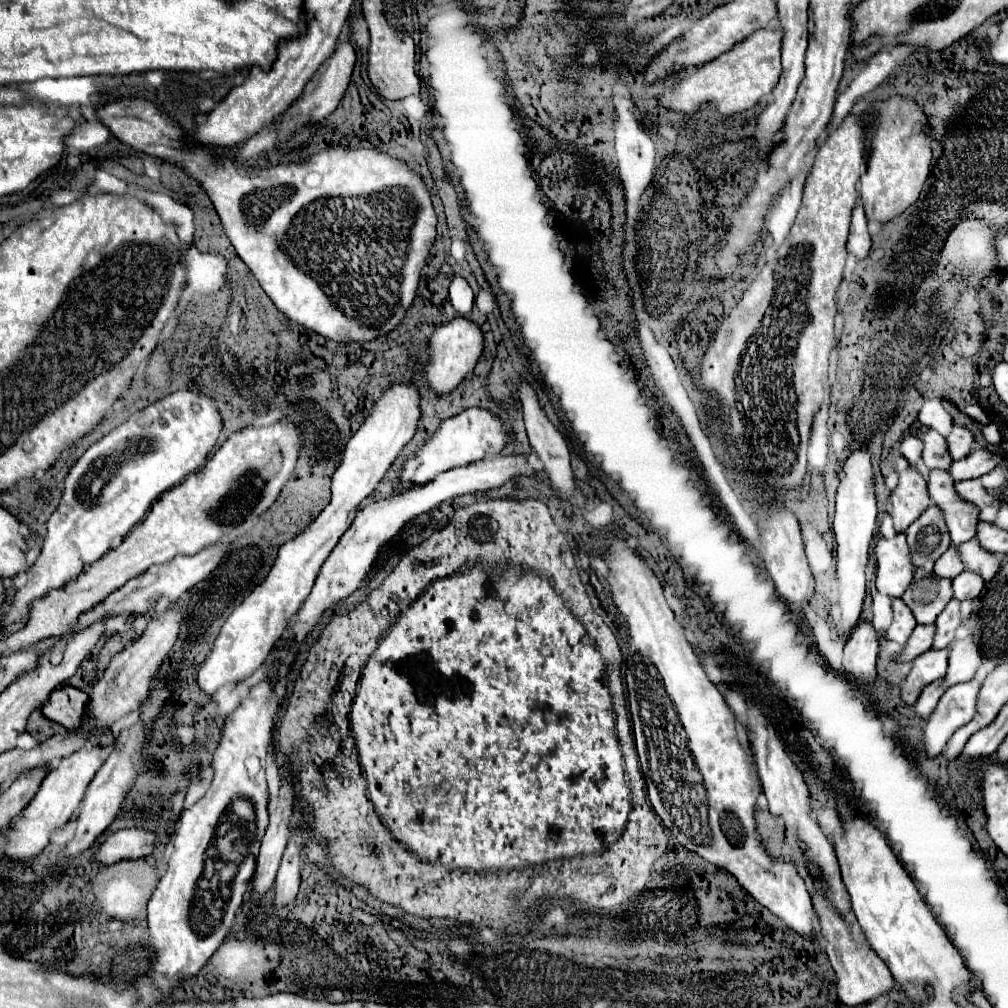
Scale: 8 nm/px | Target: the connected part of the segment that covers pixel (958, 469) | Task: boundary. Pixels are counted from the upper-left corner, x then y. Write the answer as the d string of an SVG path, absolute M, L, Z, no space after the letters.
M976 450L976 452L970 452L968 456L964 456L962 460L952 462L948 472L954 478L954 482L980 478L980 476L988 474L992 468L996 468L1000 464L1000 460L1002 458L998 454L992 454L988 450Z

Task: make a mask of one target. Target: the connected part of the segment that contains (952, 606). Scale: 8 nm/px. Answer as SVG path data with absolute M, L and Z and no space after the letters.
M950 600L948 606L942 610L942 614L936 618L936 634L934 634L934 640L932 640L932 650L946 648L952 642L954 630L960 626L960 622L962 622L960 602Z

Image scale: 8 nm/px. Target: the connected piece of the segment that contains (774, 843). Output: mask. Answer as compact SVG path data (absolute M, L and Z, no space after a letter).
M756 810L756 832L762 840L762 844L766 846L766 850L770 850L770 856L776 860L780 858L780 848L782 848L782 840L784 840L784 828L782 828L782 820L778 820L776 816L770 816L770 812L764 810Z

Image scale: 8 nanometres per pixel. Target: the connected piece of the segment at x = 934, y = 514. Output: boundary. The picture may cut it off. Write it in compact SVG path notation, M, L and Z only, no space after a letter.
M936 506L926 508L922 516L906 528L906 538L914 568L924 566L926 562L936 562L942 552L950 548L950 536Z

